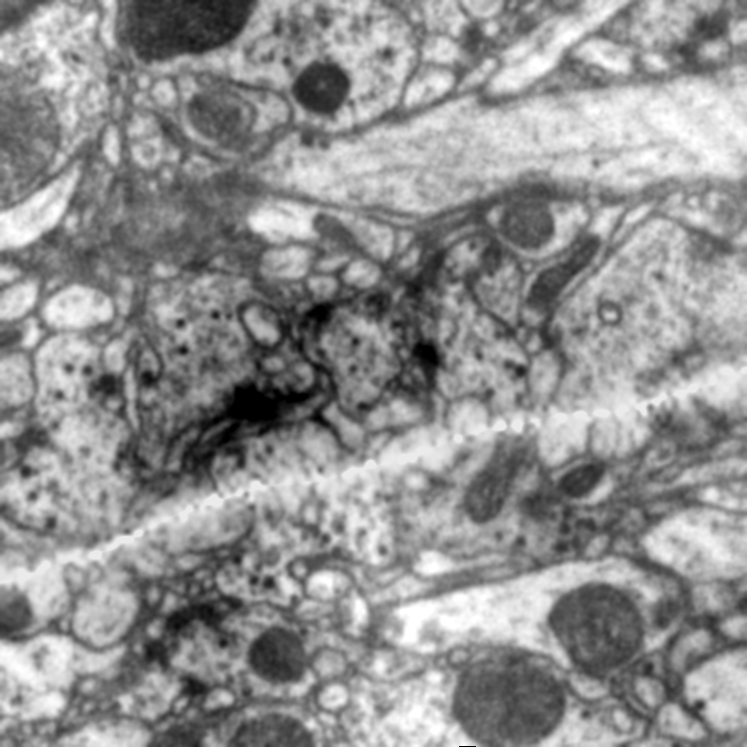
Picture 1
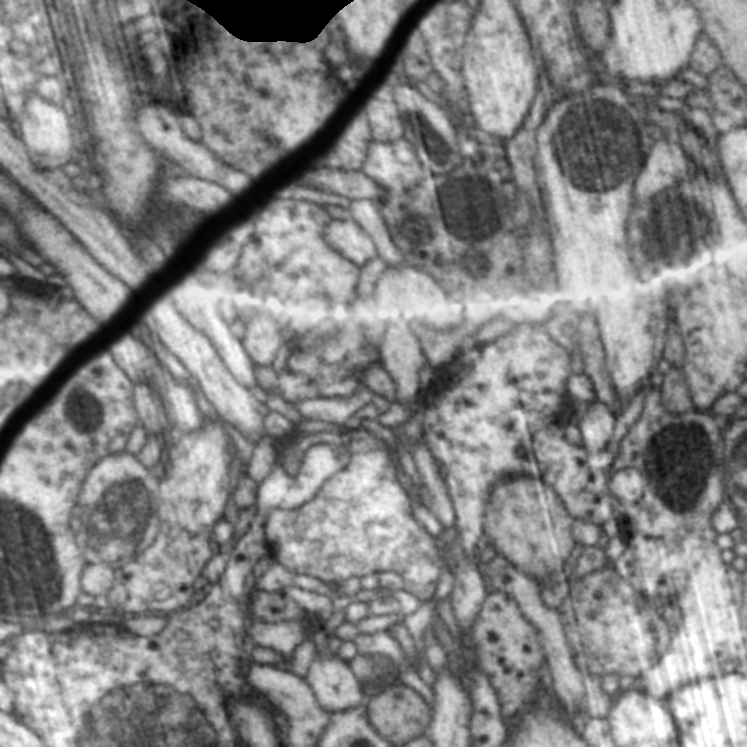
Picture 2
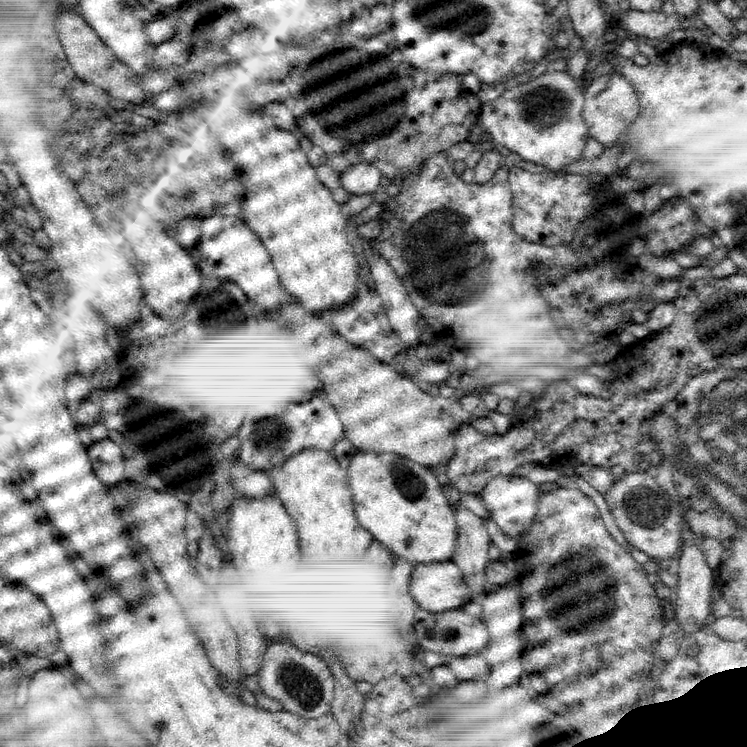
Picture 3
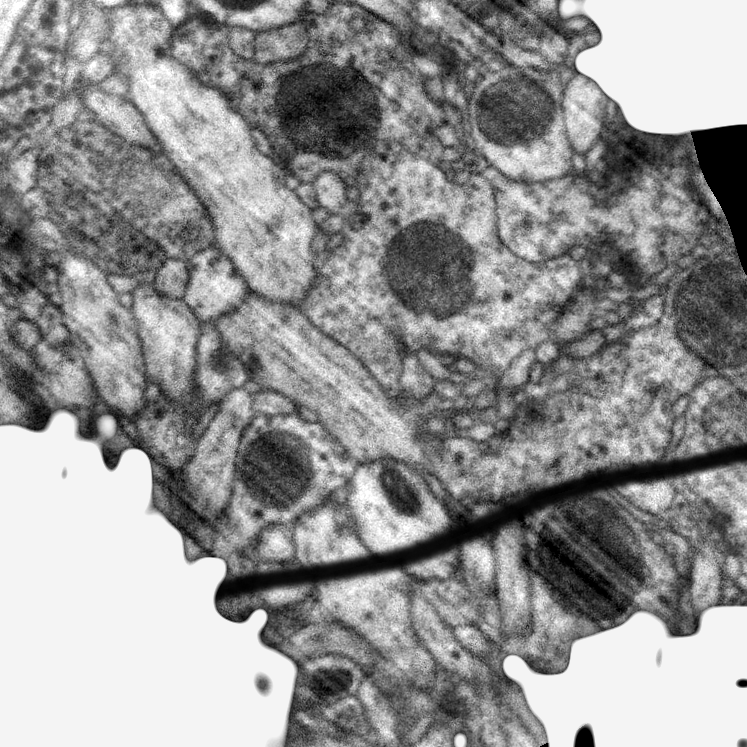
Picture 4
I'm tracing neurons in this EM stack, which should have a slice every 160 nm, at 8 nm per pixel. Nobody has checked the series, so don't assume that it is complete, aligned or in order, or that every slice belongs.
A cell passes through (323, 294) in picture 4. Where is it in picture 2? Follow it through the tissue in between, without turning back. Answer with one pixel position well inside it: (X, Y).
(362, 523)

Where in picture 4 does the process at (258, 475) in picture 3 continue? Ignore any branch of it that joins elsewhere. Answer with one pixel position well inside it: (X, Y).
(275, 542)

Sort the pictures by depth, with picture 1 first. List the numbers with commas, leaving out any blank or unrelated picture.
1, 2, 4, 3

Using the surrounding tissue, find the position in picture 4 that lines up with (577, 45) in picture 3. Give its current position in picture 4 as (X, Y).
(542, 42)

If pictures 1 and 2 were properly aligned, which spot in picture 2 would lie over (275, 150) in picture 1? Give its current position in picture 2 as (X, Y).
(150, 457)

